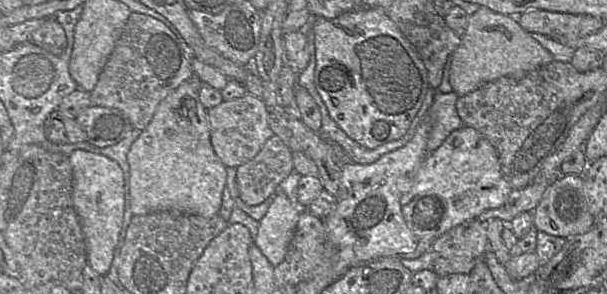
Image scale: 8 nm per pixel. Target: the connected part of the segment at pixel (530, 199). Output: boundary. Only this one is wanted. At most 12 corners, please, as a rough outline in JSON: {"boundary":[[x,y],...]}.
{"boundary":[[531,183],[512,189],[504,204],[481,213],[509,224],[519,213],[533,212],[548,186]]}

